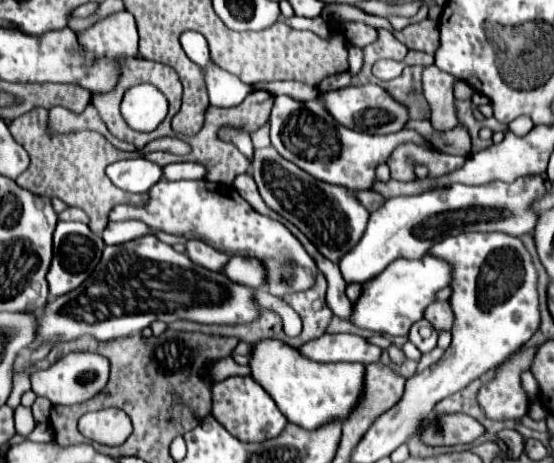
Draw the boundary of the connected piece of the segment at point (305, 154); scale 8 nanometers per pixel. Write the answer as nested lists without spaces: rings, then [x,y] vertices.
[[[318,91],[318,97],[304,101],[304,103],[288,95],[280,95],[274,99],[274,107],[270,113],[272,147],[284,159],[292,161],[294,165],[298,165],[302,171],[306,171],[314,179],[320,179],[330,185],[340,185],[350,191],[372,189],[376,181],[376,167],[380,163],[386,163],[386,159],[398,145],[416,143],[420,147],[434,149],[434,145],[424,135],[420,135],[416,129],[402,129],[390,135],[368,135],[368,133],[358,133],[348,127],[342,127],[326,111],[320,99],[322,95],[324,93]]]

